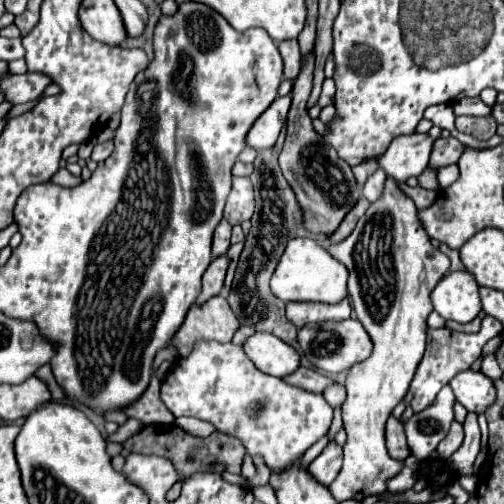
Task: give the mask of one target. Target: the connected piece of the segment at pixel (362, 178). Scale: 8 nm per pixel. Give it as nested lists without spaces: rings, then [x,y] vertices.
[[[369,160],[369,162],[363,162],[359,166],[353,168],[353,174],[355,174],[355,180],[359,184],[359,188],[363,188],[363,184],[367,182],[367,178],[377,170],[377,160]]]

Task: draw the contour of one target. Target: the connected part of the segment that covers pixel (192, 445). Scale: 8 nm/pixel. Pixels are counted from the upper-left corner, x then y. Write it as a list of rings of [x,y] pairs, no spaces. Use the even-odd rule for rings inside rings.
[[[159,424],[159,426],[145,426],[139,434],[131,436],[129,440],[123,442],[123,448],[127,448],[133,454],[147,454],[147,456],[163,456],[173,462],[177,474],[179,474],[179,484],[185,482],[191,474],[197,472],[231,472],[231,474],[241,474],[241,464],[245,456],[245,448],[239,440],[233,436],[213,432],[207,438],[197,438],[181,430],[177,424]]]

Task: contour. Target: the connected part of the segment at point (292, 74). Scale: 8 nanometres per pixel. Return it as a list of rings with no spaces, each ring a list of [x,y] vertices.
[[[285,40],[279,44],[279,52],[283,56],[283,76],[287,80],[295,80],[299,76],[301,70],[301,50],[299,50],[299,42],[297,40]]]

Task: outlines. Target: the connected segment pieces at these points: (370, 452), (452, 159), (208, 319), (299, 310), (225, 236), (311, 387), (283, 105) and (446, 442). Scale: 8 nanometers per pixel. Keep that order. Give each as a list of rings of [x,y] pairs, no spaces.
[[[387,178],[383,196],[369,206],[345,240],[329,246],[329,254],[347,266],[349,298],[355,316],[373,340],[371,356],[349,368],[345,380],[345,460],[337,480],[329,486],[333,498],[341,502],[385,492],[385,480],[401,470],[401,464],[387,454],[385,422],[407,394],[415,368],[423,358],[427,316],[433,310],[429,294],[447,274],[449,258],[431,246],[431,238],[425,228],[421,228],[413,200],[407,198],[391,178]]]
[[[437,138],[435,144],[433,144],[433,152],[431,152],[431,158],[429,158],[429,168],[431,170],[439,170],[443,166],[449,166],[449,164],[455,164],[457,158],[461,156],[463,152],[463,144],[457,140],[457,138]]]
[[[213,296],[203,306],[191,306],[183,326],[177,330],[171,344],[179,348],[179,354],[183,358],[189,356],[189,350],[193,350],[193,344],[197,344],[197,340],[215,340],[221,344],[231,342],[239,326],[241,324],[237,316],[233,316],[227,300],[223,296]]]
[[[347,300],[341,304],[321,304],[321,302],[289,302],[287,318],[297,326],[327,320],[347,320],[351,316],[351,306]]]
[[[221,220],[221,224],[217,226],[215,230],[215,236],[213,236],[213,256],[225,256],[231,242],[231,224],[227,220]]]
[[[299,368],[293,374],[285,376],[283,380],[289,382],[291,386],[303,388],[307,392],[317,392],[317,394],[323,394],[327,386],[335,384],[333,378],[329,378],[329,376],[325,376],[325,374],[317,372],[317,370],[311,370],[311,368]]]
[[[291,96],[275,98],[275,102],[261,114],[261,118],[253,124],[247,136],[247,144],[255,150],[273,148],[283,128],[283,120],[291,108]]]
[[[453,420],[447,436],[441,440],[441,444],[437,446],[437,452],[441,458],[451,458],[451,454],[461,446],[463,442],[463,424]]]

